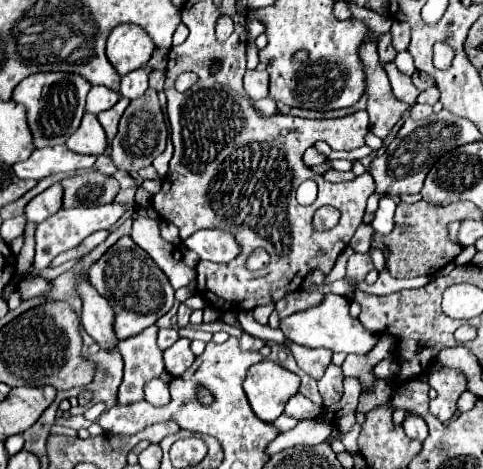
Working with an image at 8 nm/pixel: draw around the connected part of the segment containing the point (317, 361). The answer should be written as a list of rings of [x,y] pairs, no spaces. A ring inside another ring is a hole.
[[[290,341],[286,343],[286,347],[292,351],[298,367],[314,379],[320,379],[324,375],[324,369],[332,361],[332,351],[328,351],[328,349],[308,349],[308,347],[290,343]]]

